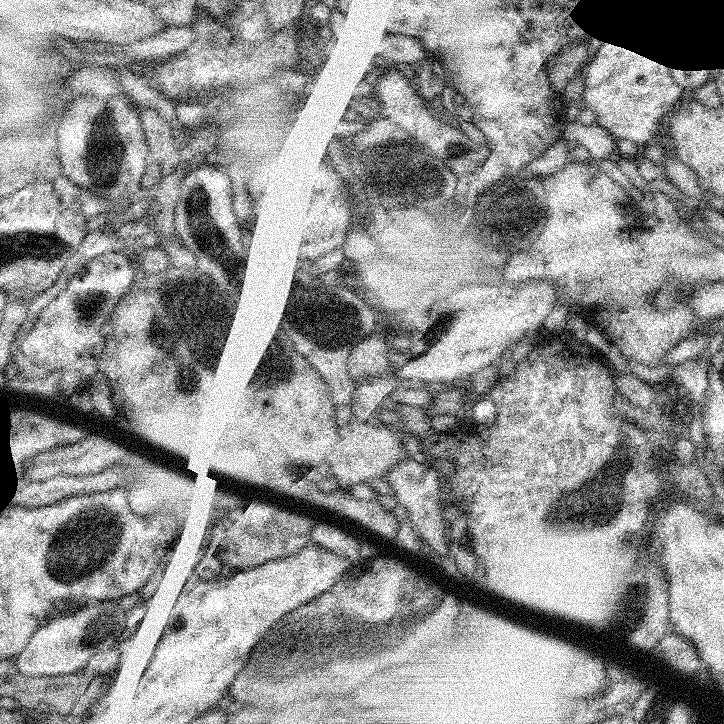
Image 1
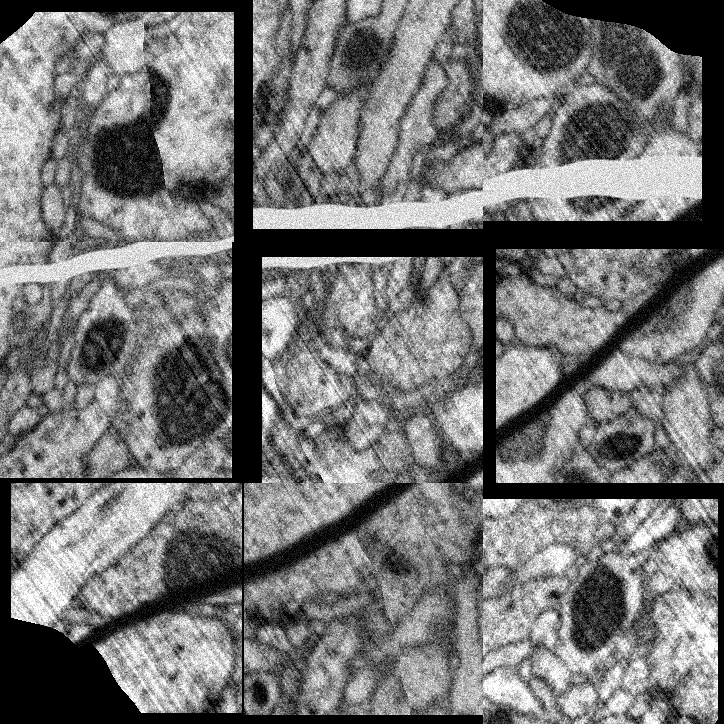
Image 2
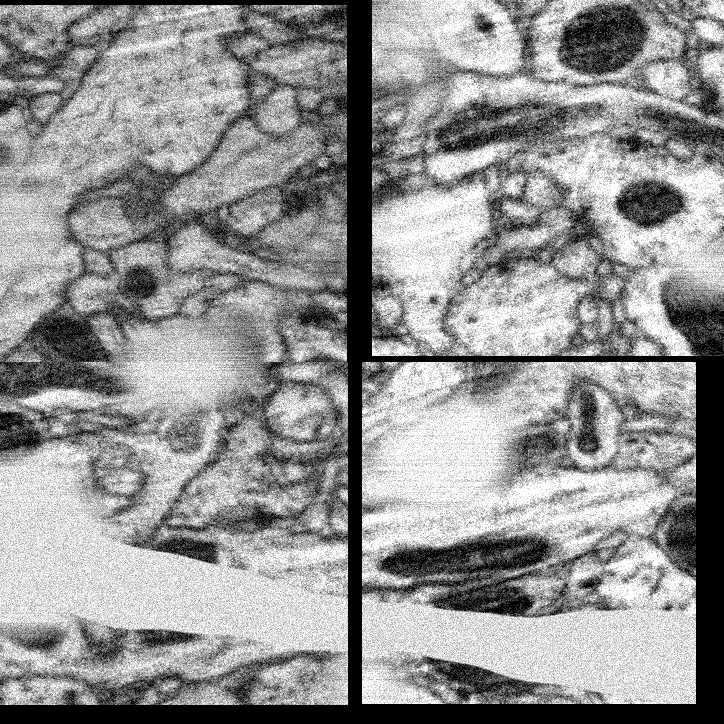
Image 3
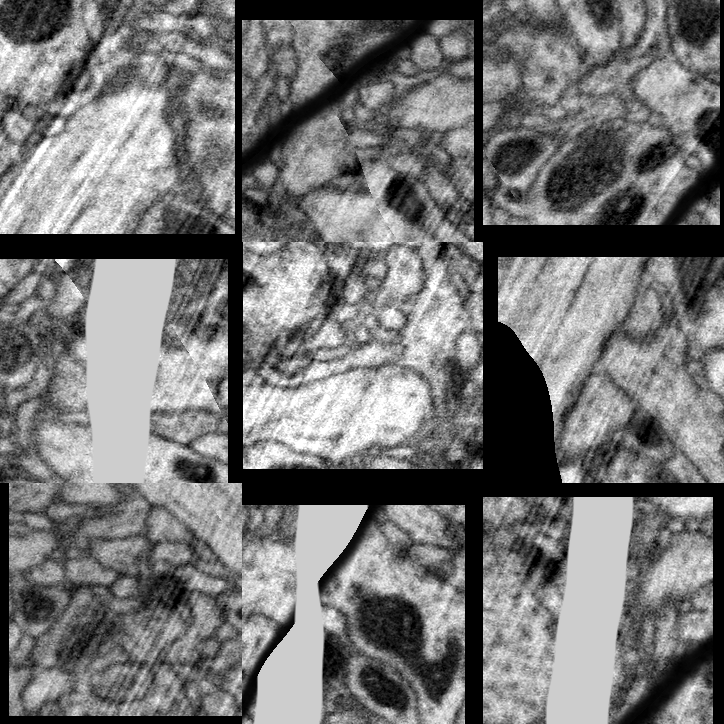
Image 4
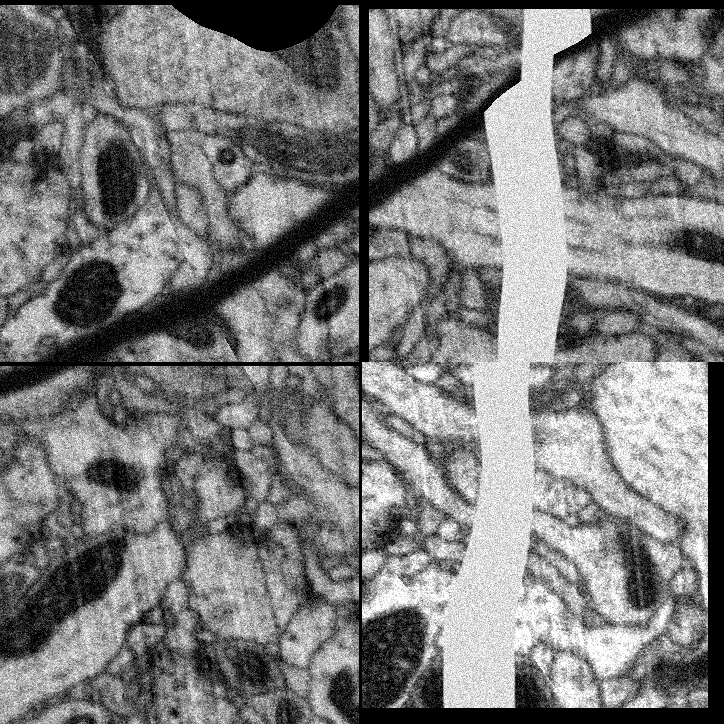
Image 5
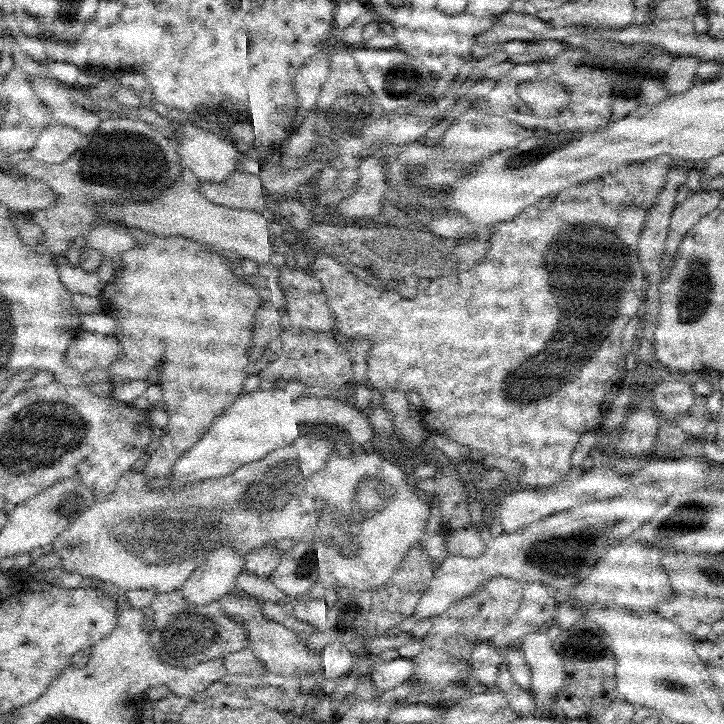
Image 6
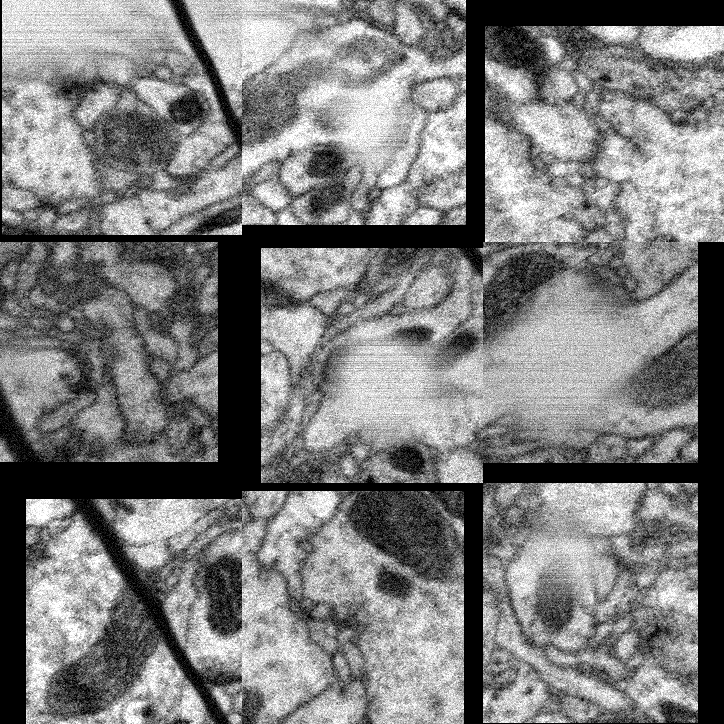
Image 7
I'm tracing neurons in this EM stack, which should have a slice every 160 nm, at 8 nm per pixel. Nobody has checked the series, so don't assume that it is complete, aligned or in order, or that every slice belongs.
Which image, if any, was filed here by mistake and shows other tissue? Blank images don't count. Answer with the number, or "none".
none

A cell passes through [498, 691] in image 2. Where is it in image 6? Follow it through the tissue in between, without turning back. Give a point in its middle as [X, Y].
[546, 671]

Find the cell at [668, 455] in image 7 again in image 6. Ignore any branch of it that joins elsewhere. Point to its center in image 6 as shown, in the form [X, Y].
[215, 577]

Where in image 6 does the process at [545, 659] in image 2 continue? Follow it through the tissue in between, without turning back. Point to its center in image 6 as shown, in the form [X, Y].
[520, 702]

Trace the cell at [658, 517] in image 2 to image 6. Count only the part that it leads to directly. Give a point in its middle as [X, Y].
[388, 675]

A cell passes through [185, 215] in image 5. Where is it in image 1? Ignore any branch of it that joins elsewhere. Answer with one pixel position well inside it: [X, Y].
[162, 150]

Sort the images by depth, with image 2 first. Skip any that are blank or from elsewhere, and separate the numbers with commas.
2, 6, 7, 1, 4, 5, 3

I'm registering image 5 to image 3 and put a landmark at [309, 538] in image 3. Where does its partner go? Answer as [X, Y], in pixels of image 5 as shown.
[485, 191]

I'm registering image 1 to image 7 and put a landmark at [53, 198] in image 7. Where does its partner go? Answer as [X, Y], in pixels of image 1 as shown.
[332, 238]

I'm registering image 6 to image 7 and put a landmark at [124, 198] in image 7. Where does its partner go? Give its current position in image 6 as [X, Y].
[319, 168]

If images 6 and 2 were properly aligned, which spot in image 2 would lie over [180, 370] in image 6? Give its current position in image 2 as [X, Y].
[527, 274]

